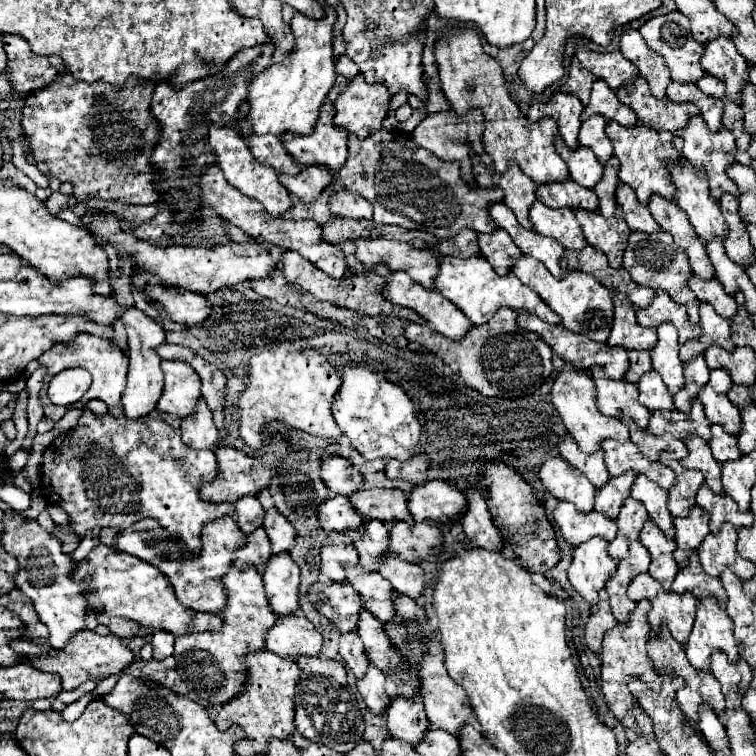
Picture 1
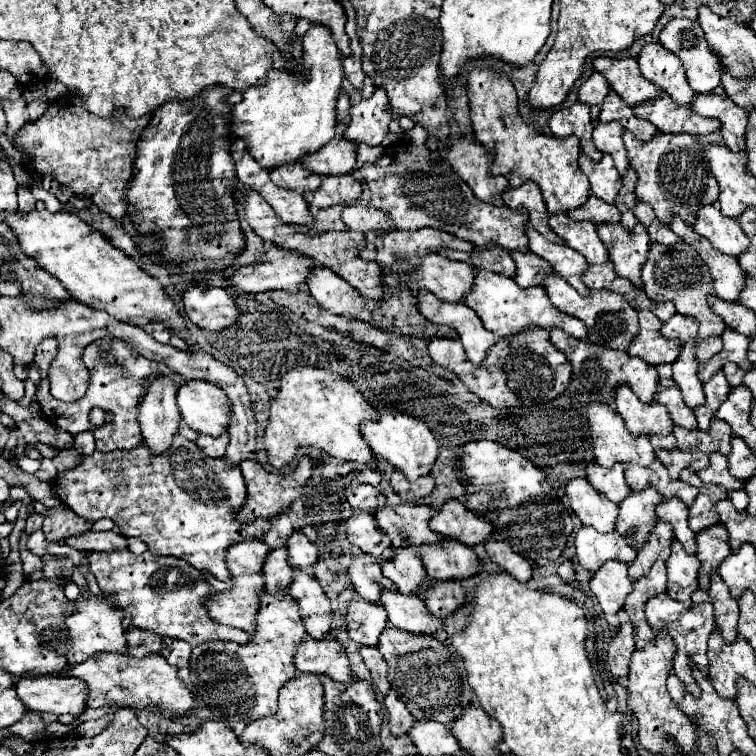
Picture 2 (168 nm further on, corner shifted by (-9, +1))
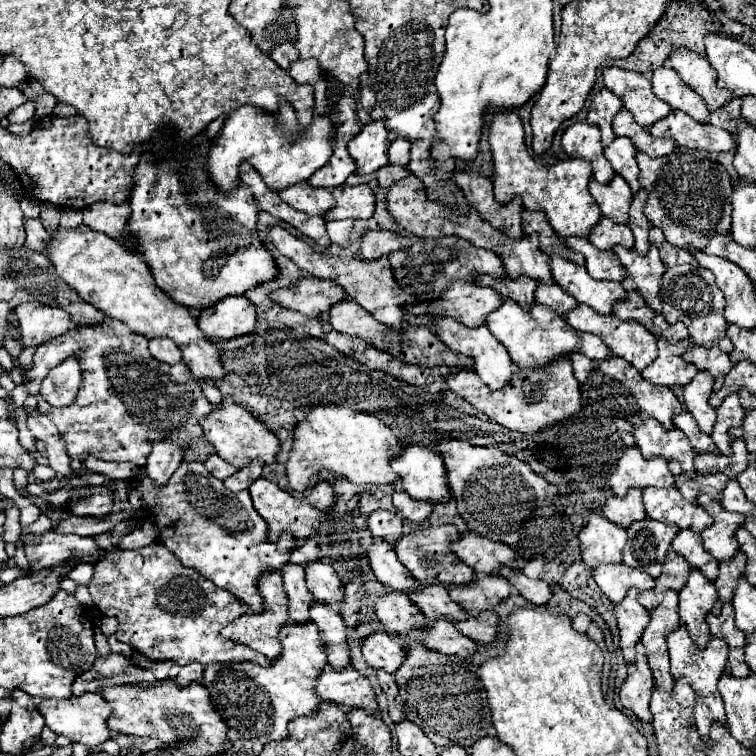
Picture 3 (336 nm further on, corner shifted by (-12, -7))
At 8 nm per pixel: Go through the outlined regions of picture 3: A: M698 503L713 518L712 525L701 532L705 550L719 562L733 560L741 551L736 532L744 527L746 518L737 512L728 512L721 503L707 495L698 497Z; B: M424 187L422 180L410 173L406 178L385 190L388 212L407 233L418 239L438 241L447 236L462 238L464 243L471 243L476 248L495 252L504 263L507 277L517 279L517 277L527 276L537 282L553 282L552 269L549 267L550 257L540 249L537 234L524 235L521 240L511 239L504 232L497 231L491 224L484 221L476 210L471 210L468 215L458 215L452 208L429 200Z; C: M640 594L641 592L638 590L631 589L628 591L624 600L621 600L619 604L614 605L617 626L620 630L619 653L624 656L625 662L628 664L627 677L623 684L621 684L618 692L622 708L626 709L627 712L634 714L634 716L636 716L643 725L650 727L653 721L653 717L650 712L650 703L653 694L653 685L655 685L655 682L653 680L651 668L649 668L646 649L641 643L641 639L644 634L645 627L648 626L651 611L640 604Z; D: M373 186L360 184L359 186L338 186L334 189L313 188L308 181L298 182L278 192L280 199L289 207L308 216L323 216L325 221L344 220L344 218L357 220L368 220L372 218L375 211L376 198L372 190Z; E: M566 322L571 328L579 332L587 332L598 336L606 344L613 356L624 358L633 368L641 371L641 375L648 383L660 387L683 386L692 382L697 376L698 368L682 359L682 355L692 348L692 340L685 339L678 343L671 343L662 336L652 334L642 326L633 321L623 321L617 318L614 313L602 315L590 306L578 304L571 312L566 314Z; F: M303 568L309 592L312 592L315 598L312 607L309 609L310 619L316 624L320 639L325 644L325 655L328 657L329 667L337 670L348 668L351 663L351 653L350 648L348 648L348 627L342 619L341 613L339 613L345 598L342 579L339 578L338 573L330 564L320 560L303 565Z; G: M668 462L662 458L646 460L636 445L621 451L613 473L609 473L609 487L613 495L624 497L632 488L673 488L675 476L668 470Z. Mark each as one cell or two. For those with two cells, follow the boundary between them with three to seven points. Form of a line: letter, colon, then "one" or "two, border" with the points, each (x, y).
A: one
B: one
C: two, border (640, 643), (634, 648), (635, 662), (628, 665)
D: two, border (331, 189), (330, 193), (334, 203), (322, 215)
E: two, border (657, 336), (656, 357), (641, 371)
F: two, border (315, 601), (318, 600), (321, 603), (326, 603), (338, 611)
G: one

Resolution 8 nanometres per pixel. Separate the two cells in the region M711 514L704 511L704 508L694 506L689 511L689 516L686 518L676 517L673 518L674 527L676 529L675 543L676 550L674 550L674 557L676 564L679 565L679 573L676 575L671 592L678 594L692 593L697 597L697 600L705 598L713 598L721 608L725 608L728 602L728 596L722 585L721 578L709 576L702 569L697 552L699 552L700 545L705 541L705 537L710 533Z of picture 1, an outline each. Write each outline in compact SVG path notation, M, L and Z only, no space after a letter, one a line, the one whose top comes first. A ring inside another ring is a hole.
M694 506L689 511L686 518L673 518L674 527L676 529L674 557L679 568L688 568L691 555L699 552L700 545L705 541L705 537L710 533L711 514L704 511L704 508Z
M697 552L691 555L688 568L679 568L671 592L678 594L692 593L697 597L697 600L713 598L721 608L725 608L728 602L728 596L721 578L709 576L704 572Z

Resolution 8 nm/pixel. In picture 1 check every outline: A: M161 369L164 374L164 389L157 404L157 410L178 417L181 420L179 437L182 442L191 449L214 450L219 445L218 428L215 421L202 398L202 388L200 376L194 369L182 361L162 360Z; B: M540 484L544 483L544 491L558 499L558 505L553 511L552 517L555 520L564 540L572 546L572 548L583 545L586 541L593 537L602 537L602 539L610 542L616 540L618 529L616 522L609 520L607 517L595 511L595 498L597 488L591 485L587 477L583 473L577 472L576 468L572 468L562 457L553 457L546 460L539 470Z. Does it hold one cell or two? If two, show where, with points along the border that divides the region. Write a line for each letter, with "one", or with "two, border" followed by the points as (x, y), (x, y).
A: two, border (201, 397), (195, 405), (195, 410), (181, 420)
B: two, border (558, 500), (566, 500), (580, 512), (594, 511)

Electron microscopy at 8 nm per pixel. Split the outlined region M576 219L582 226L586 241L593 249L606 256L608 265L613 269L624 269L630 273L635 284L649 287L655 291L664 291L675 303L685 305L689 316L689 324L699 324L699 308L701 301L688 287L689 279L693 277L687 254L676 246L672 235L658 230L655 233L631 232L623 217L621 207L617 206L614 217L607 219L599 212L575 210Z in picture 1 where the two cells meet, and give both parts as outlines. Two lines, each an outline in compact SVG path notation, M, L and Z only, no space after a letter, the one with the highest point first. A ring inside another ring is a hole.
M617 206L614 217L607 219L599 212L575 210L576 219L582 226L586 241L593 249L606 256L613 269L623 267L624 250L628 245L631 230L623 217L621 207Z
M658 230L655 233L630 232L628 245L624 250L623 266L635 284L649 287L655 291L664 291L675 303L685 305L689 316L689 324L699 324L699 308L701 301L688 287L689 279L693 277L687 254L676 246L672 235Z

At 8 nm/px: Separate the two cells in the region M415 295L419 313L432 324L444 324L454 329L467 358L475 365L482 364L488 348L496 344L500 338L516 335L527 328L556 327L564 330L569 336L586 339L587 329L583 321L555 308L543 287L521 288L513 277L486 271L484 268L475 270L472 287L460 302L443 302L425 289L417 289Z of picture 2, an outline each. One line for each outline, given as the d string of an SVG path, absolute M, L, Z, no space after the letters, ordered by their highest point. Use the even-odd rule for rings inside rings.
M484 268L476 269L472 287L464 295L462 301L474 310L476 316L483 322L483 326L498 338L516 335L527 328L556 327L564 330L569 336L586 339L587 329L583 321L555 308L543 287L521 288L513 277L505 276L505 274L486 271Z
M417 289L415 295L419 313L432 324L444 324L454 329L469 361L475 365L482 364L488 348L500 338L483 326L474 310L463 301L450 303L438 300L437 296L425 289Z

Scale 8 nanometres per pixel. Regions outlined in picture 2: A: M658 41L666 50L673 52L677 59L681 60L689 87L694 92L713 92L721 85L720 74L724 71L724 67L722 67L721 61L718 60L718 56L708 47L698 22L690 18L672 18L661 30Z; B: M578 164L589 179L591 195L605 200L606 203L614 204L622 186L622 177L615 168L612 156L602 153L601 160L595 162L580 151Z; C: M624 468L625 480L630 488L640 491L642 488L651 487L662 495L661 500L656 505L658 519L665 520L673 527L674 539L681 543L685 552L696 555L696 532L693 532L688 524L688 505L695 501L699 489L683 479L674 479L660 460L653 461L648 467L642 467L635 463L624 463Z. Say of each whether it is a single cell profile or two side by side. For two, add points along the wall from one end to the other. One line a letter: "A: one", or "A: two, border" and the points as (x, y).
A: one
B: one
C: two, border (662, 496), (669, 497), (674, 495), (687, 505)

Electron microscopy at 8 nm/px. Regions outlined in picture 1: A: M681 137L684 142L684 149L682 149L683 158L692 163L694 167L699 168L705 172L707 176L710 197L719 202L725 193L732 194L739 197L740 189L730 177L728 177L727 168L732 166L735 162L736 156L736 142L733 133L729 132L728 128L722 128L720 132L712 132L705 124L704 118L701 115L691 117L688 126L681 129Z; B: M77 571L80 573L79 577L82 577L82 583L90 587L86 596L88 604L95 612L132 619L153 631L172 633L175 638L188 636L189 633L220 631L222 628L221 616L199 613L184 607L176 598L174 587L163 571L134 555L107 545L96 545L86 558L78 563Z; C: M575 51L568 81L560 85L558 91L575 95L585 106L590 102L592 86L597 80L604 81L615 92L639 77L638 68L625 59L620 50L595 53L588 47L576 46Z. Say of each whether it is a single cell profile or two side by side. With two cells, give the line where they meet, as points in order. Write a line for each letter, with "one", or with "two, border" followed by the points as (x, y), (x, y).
A: one
B: one
C: two, border (575, 55), (575, 58), (597, 79)

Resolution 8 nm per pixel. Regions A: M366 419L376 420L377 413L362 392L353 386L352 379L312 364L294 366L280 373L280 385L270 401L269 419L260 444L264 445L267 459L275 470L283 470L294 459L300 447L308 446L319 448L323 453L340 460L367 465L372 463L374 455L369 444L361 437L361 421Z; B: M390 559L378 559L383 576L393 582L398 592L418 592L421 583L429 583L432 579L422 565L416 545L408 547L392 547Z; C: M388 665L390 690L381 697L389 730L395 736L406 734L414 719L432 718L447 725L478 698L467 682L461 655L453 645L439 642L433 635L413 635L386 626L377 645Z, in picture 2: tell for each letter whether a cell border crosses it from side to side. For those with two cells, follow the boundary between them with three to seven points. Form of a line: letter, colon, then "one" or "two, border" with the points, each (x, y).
A: one
B: one
C: two, border (391, 686), (392, 690), (414, 718)

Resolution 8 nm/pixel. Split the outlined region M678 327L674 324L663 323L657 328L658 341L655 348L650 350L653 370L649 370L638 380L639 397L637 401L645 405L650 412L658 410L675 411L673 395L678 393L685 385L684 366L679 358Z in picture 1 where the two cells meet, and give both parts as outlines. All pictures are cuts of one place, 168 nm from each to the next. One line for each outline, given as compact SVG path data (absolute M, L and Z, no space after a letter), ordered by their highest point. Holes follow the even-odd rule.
M663 323L657 328L658 341L655 348L650 350L653 371L662 378L665 388L675 395L685 385L684 366L679 358L678 327L674 324Z
M649 370L638 380L639 397L637 401L645 405L650 412L658 410L675 411L672 394L665 388L664 382L658 373Z

